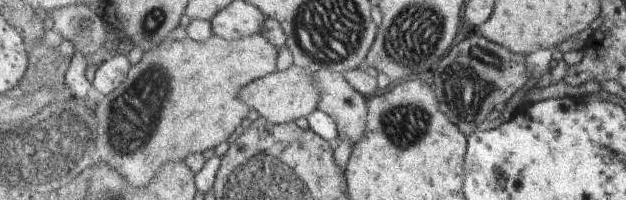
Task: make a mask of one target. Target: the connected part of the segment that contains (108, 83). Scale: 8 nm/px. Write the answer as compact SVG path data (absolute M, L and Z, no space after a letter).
M117 53L107 58L97 68L95 77L92 80L95 93L104 97L111 94L114 90L117 90L126 81L131 67L131 62L129 62L126 54Z

